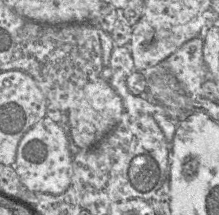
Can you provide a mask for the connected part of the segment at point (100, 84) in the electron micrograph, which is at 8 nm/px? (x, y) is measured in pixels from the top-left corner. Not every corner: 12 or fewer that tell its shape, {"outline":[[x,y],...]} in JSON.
{"outline":[[100,77],[68,112],[70,139],[96,146],[119,123],[124,106]]}

